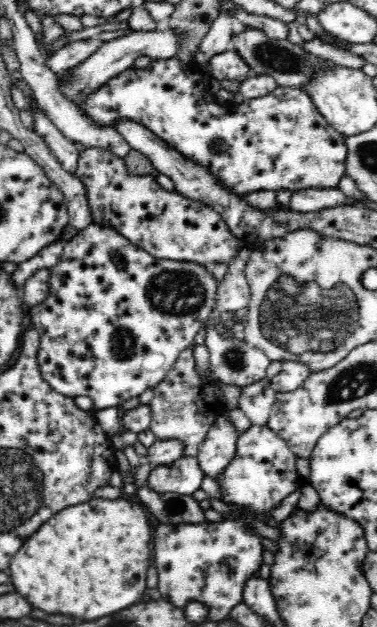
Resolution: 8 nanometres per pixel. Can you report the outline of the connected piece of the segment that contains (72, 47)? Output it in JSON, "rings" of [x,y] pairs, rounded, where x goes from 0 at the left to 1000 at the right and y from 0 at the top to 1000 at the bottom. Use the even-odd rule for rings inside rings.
{"rings":[[[263,61],[191,65],[172,70],[162,78],[122,91],[119,102],[135,108],[149,120],[167,112],[188,112],[231,96],[241,86],[263,80],[276,67]]]}

